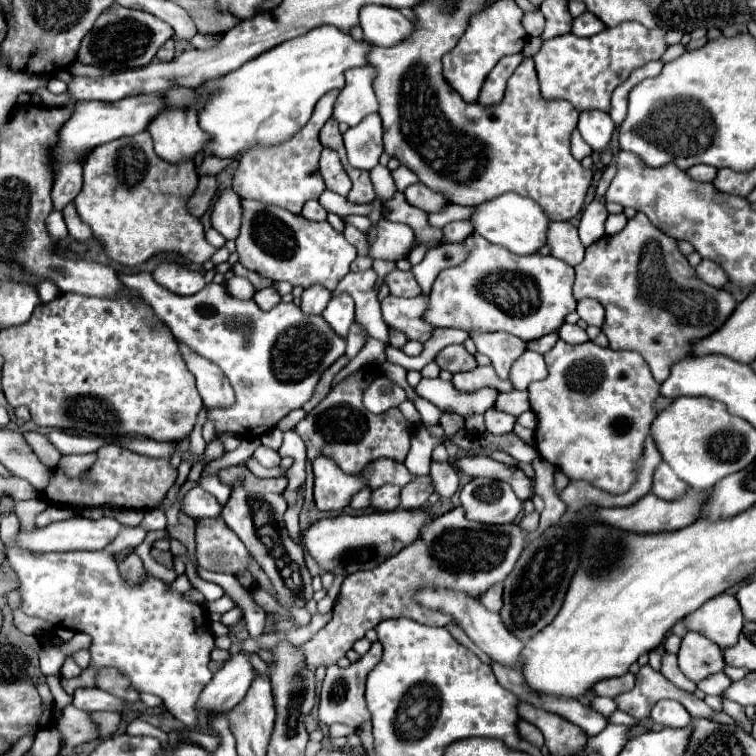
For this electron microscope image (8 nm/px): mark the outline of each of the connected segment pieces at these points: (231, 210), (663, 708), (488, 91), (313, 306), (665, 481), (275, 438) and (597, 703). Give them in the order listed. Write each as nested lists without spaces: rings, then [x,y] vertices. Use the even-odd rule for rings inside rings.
[[[225,190],[211,212],[213,228],[227,240],[235,240],[241,226],[241,198],[233,190]]]
[[[659,700],[653,706],[651,718],[665,728],[685,728],[691,722],[689,712],[675,700]]]
[[[513,54],[513,56],[505,56],[499,60],[499,64],[489,72],[489,76],[483,84],[483,90],[479,96],[481,106],[495,106],[503,100],[507,80],[515,72],[515,68],[521,64],[521,60],[523,60],[523,54]]]
[[[311,286],[301,296],[301,310],[305,314],[321,314],[329,300],[331,300],[329,290],[325,290],[323,286]]]
[[[661,462],[653,474],[653,494],[663,498],[663,500],[677,500],[687,492],[687,484],[677,478],[677,474],[671,470],[671,466],[667,466],[665,462]]]
[[[277,427],[271,429],[269,432],[260,436],[260,441],[264,446],[278,450],[282,444],[282,437],[284,433]]]
[[[593,698],[593,700],[589,702],[589,706],[591,706],[593,710],[597,710],[597,712],[603,712],[605,716],[611,716],[611,714],[617,710],[617,706],[615,706],[615,702],[613,702],[611,698]]]

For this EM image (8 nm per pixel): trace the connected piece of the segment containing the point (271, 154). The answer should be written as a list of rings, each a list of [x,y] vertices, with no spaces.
[[[337,90],[325,94],[313,110],[311,120],[289,140],[273,146],[255,146],[239,158],[239,168],[233,178],[233,190],[241,198],[253,198],[267,204],[281,206],[293,214],[301,214],[301,208],[307,200],[319,198],[325,190],[325,182],[319,174],[319,154],[323,146],[319,144],[319,130],[331,118],[333,104],[337,100]]]

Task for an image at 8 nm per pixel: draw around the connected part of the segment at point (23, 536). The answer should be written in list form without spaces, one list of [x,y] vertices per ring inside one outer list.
[[[71,518],[63,522],[53,522],[45,528],[35,528],[31,532],[19,532],[17,544],[35,552],[69,552],[69,550],[103,550],[107,544],[115,540],[115,536],[123,530],[123,524],[113,518],[89,520],[89,518]]]

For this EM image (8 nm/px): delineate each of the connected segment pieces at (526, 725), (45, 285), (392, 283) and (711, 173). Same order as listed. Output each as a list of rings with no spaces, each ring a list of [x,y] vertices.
[[[519,720],[517,722],[517,732],[521,738],[525,738],[527,742],[531,742],[533,746],[541,748],[543,746],[543,734],[539,732],[537,726],[533,726],[531,722],[525,722],[525,720]]]
[[[49,280],[41,282],[37,286],[37,290],[39,290],[39,296],[41,296],[43,302],[51,302],[51,300],[55,300],[61,294],[61,290],[57,290],[57,286],[53,286],[53,282],[49,282]]]
[[[393,270],[387,278],[385,278],[391,296],[401,296],[401,298],[413,298],[421,294],[421,286],[417,284],[415,276],[411,272],[401,272],[401,270]]]
[[[699,164],[699,166],[689,168],[687,174],[689,174],[693,180],[697,180],[697,182],[713,182],[713,178],[715,178],[715,174],[717,174],[717,168]]]

